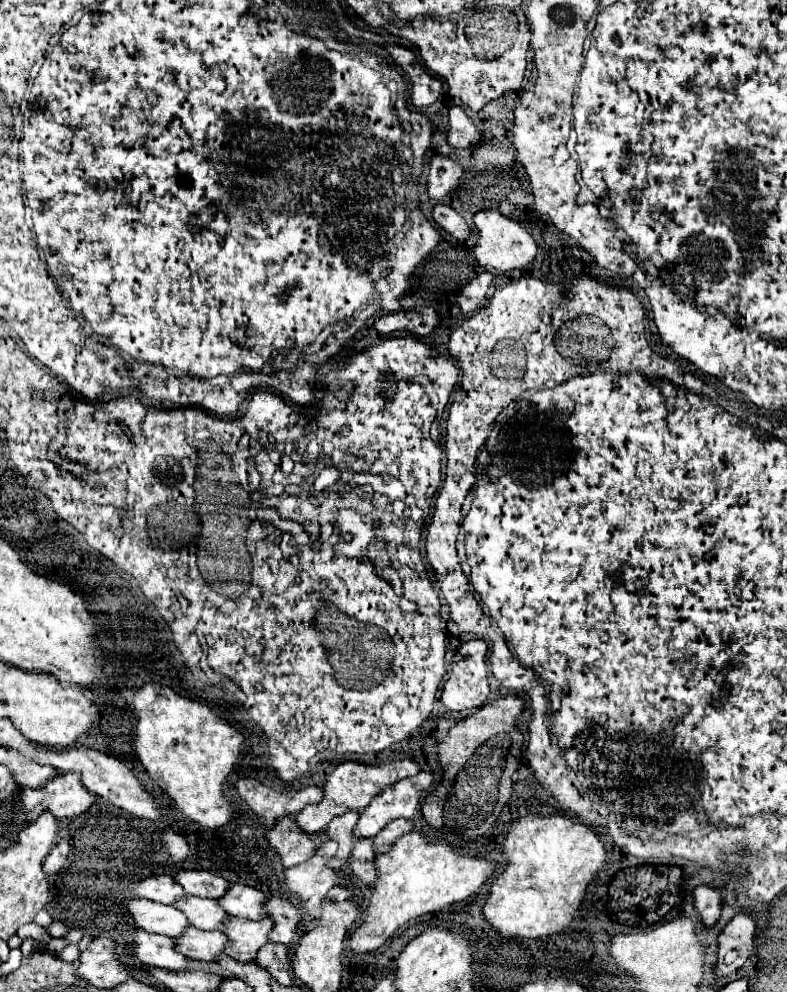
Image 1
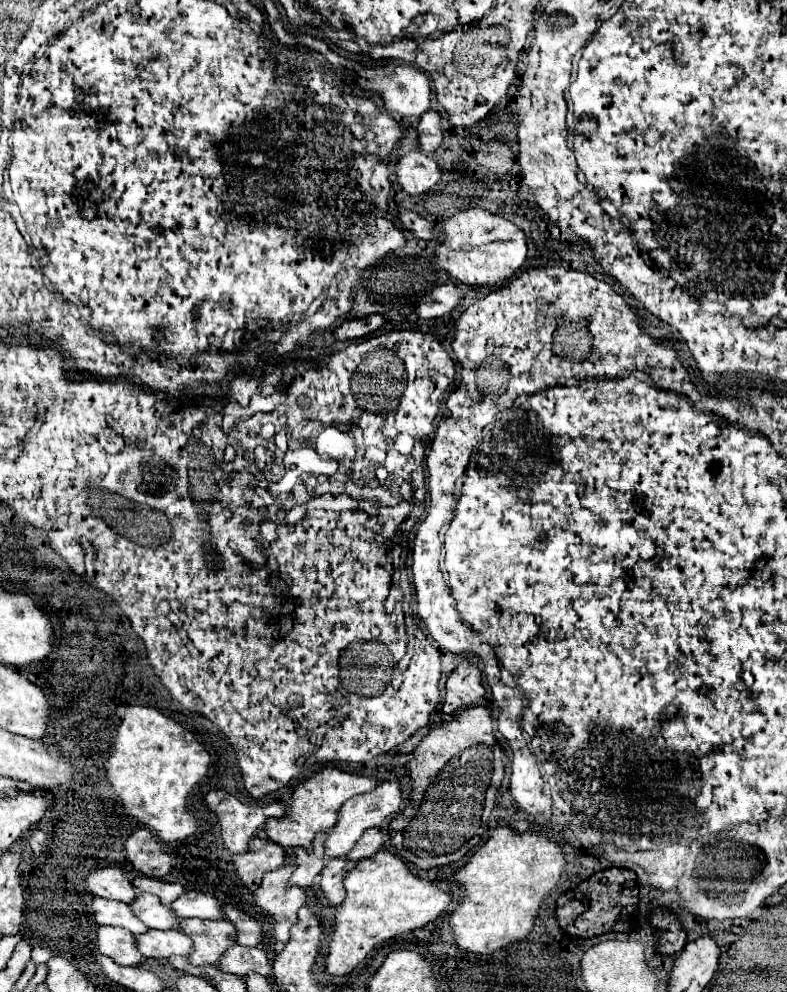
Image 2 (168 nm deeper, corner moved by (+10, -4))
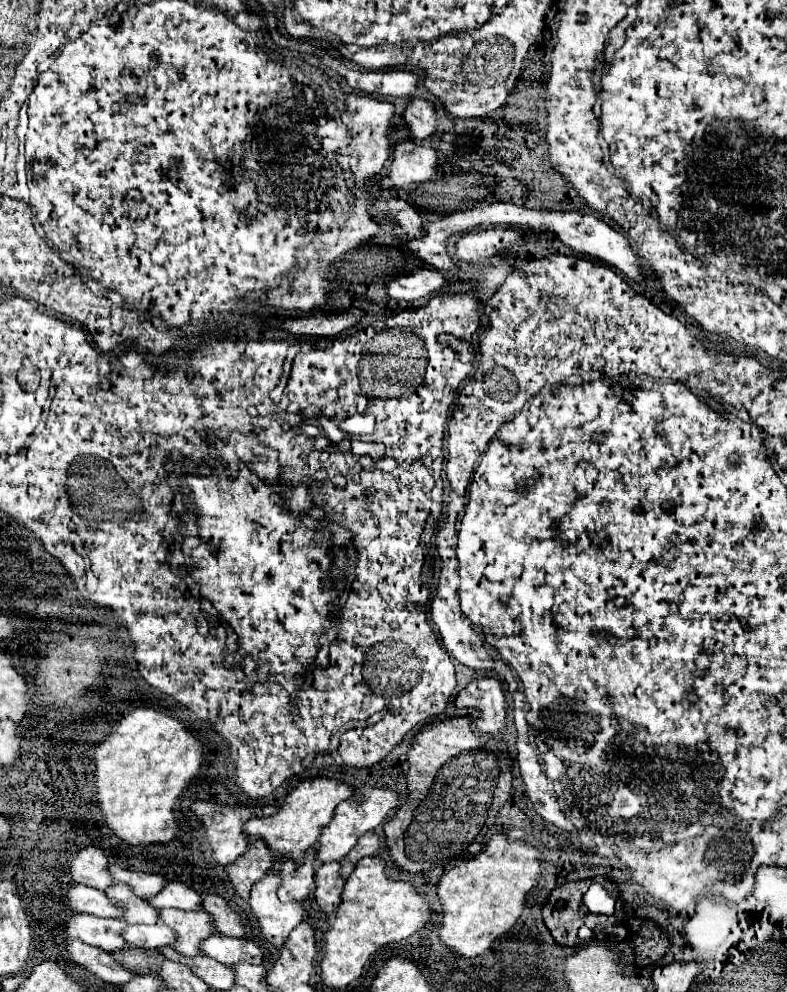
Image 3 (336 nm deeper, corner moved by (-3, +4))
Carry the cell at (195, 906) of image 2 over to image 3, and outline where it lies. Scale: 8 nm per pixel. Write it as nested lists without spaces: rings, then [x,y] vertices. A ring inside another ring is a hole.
[[[169,882],[161,894],[149,898],[149,902],[163,910],[163,908],[179,908],[179,910],[197,910],[201,908],[203,894],[193,888],[187,888],[183,882]]]

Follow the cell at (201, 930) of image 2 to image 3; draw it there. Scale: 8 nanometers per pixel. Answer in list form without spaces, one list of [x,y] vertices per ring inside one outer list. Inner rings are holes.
[[[161,910],[159,920],[177,932],[173,948],[183,956],[201,954],[201,942],[217,934],[211,916],[205,914],[205,910]]]

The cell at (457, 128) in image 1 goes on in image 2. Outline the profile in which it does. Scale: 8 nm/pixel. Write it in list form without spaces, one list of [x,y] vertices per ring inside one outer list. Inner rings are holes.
[[[436,110],[424,112],[418,122],[418,146],[424,152],[434,152],[442,144],[442,128],[440,128],[440,114]]]

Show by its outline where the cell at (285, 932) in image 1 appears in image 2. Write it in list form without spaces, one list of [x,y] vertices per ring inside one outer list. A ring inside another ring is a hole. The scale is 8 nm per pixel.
[[[224,906],[226,920],[230,920],[236,928],[236,942],[240,946],[258,946],[262,940],[262,924],[252,918],[250,914],[244,914],[242,910],[236,910],[234,906]]]

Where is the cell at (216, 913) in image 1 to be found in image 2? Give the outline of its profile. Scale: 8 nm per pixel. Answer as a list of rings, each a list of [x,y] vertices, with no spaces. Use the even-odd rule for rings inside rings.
[[[138,894],[136,902],[130,902],[130,908],[134,916],[140,918],[148,928],[176,928],[178,918],[172,914],[172,910],[166,910],[166,906],[158,902],[158,898],[152,898],[152,894]]]

